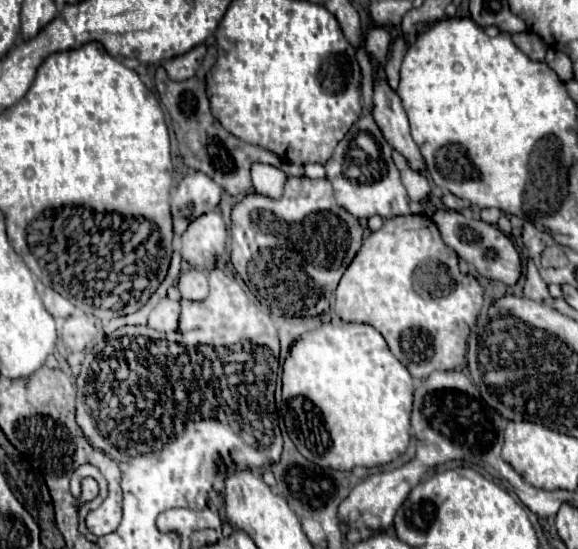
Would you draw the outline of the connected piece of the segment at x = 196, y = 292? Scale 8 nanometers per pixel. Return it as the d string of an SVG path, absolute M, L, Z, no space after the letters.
M190 269L180 277L178 289L182 293L184 299L192 299L192 301L202 301L208 295L208 277L202 271Z

